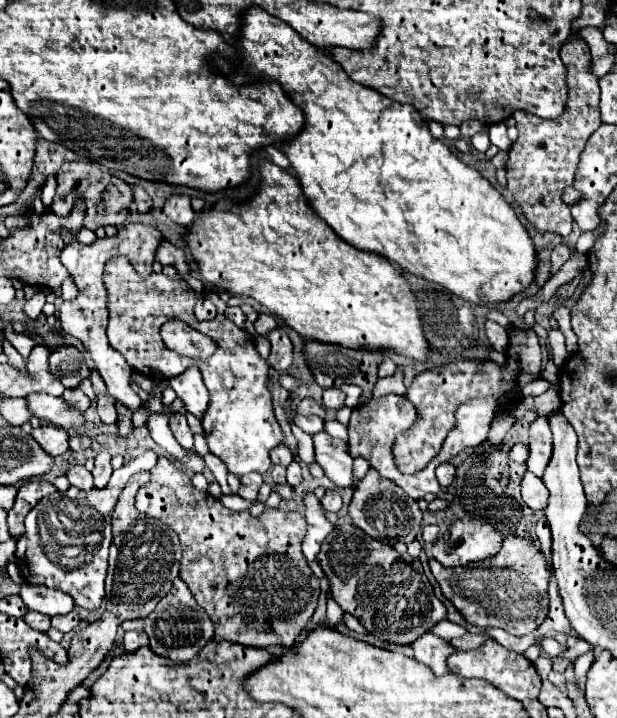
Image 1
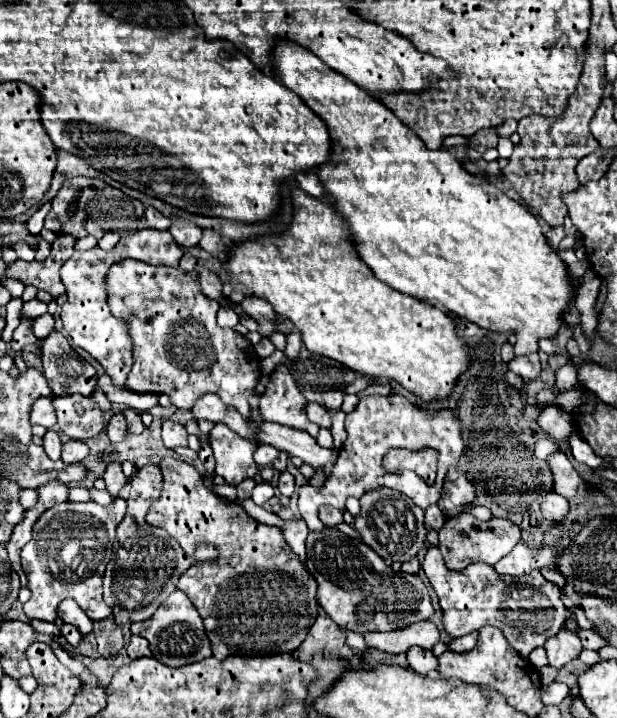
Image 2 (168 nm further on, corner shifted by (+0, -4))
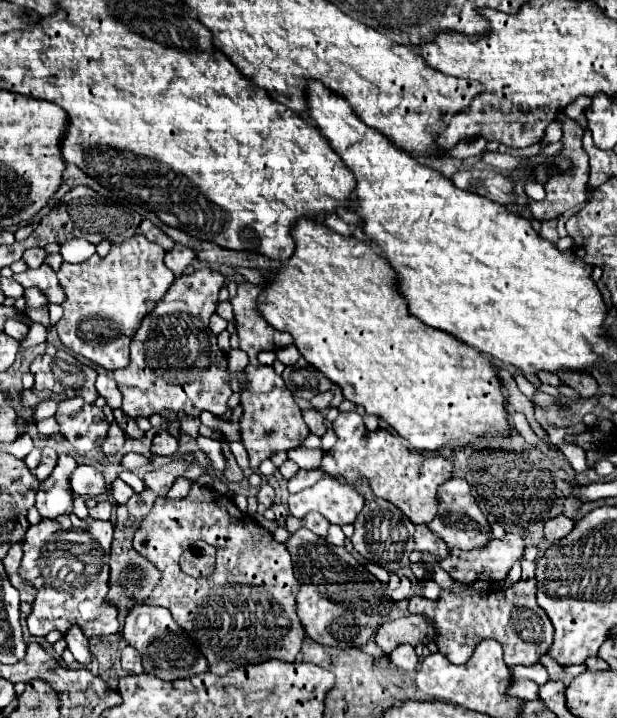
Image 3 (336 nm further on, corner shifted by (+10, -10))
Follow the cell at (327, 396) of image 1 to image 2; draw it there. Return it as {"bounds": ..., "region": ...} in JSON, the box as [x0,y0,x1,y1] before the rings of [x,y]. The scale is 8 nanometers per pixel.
{"bounds":[323,390,343,410],"region":[[[327,390],[327,392],[323,392],[323,396],[325,396],[325,406],[329,410],[339,410],[341,400],[343,400],[343,392],[341,390]]]}

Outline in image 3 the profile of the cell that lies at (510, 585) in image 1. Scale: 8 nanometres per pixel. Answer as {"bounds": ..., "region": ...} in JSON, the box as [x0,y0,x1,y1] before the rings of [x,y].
{"bounds":[409,578,553,666],"region":[[[535,578],[519,580],[507,590],[475,590],[469,582],[463,582],[461,592],[441,590],[437,600],[413,596],[409,600],[409,610],[411,614],[425,616],[433,624],[435,644],[453,664],[465,664],[475,646],[485,638],[501,642],[507,666],[535,664],[553,642],[553,624],[545,610],[537,606],[533,590],[537,590]]]}

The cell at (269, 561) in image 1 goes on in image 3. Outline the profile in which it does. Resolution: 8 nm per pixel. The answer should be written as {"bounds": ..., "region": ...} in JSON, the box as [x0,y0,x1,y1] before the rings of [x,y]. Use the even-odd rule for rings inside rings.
{"bounds":[133,484,305,676],"region":[[[193,484],[189,496],[181,500],[159,498],[153,510],[145,516],[141,526],[135,532],[133,546],[151,562],[161,568],[163,578],[161,584],[151,592],[145,600],[147,604],[165,606],[171,610],[175,622],[197,640],[199,650],[205,654],[209,662],[209,672],[223,676],[225,672],[247,666],[261,664],[267,660],[283,660],[295,662],[295,656],[301,650],[301,642],[305,638],[305,628],[301,628],[301,620],[297,618],[295,596],[299,590],[299,582],[293,574],[291,556],[285,544],[273,540],[273,536],[249,514],[243,514],[229,496],[223,496],[211,488],[203,488]],[[203,540],[217,548],[217,564],[215,574],[207,578],[193,578],[181,572],[179,556],[189,548],[189,542]]]}

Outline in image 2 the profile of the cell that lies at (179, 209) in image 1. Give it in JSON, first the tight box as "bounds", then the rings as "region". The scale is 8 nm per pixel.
{"bounds":[169,220,201,248],"region":[[[175,220],[173,226],[169,228],[173,240],[179,244],[179,246],[185,246],[185,248],[191,248],[191,246],[197,246],[199,240],[201,240],[201,228],[197,228],[191,220]]]}

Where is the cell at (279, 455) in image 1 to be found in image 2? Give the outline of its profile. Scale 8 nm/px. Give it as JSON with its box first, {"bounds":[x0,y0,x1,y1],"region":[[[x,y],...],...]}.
{"bounds":[255,444,279,468],"region":[[[259,444],[257,450],[255,450],[255,464],[261,466],[261,468],[269,466],[277,456],[279,456],[277,448],[267,448],[265,444]]]}

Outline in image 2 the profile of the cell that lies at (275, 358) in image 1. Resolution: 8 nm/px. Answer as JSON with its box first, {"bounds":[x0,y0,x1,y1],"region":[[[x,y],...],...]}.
{"bounds":[285,330,303,358],"region":[[[295,330],[287,336],[287,348],[285,348],[285,356],[287,358],[297,358],[299,350],[303,348],[303,342],[301,342],[301,332]]]}

